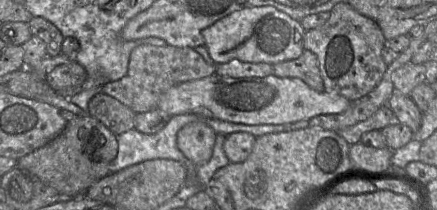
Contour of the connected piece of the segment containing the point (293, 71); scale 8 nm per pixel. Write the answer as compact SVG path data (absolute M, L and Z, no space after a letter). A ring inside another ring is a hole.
M304 49L296 59L278 62L273 65L273 74L278 77L299 78L312 89L325 91L317 56Z

